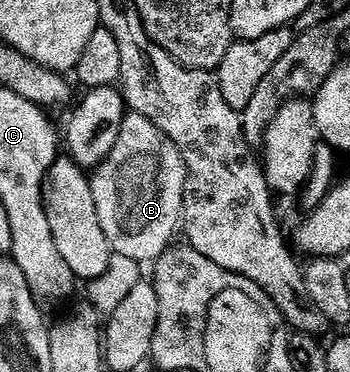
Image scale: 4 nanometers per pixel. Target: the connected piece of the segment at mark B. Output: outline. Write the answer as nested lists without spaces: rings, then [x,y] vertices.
[[[130,112],[119,131],[119,139],[115,139],[115,147],[111,147],[111,155],[107,155],[105,162],[97,166],[91,180],[95,211],[99,215],[103,235],[107,235],[109,240],[109,248],[116,256],[135,259],[138,263],[153,263],[174,244],[173,236],[176,233],[178,236],[185,212],[187,174],[181,150],[171,143],[171,139],[167,139],[167,135],[163,135],[163,131],[159,131],[159,127],[155,127],[155,123]]]

